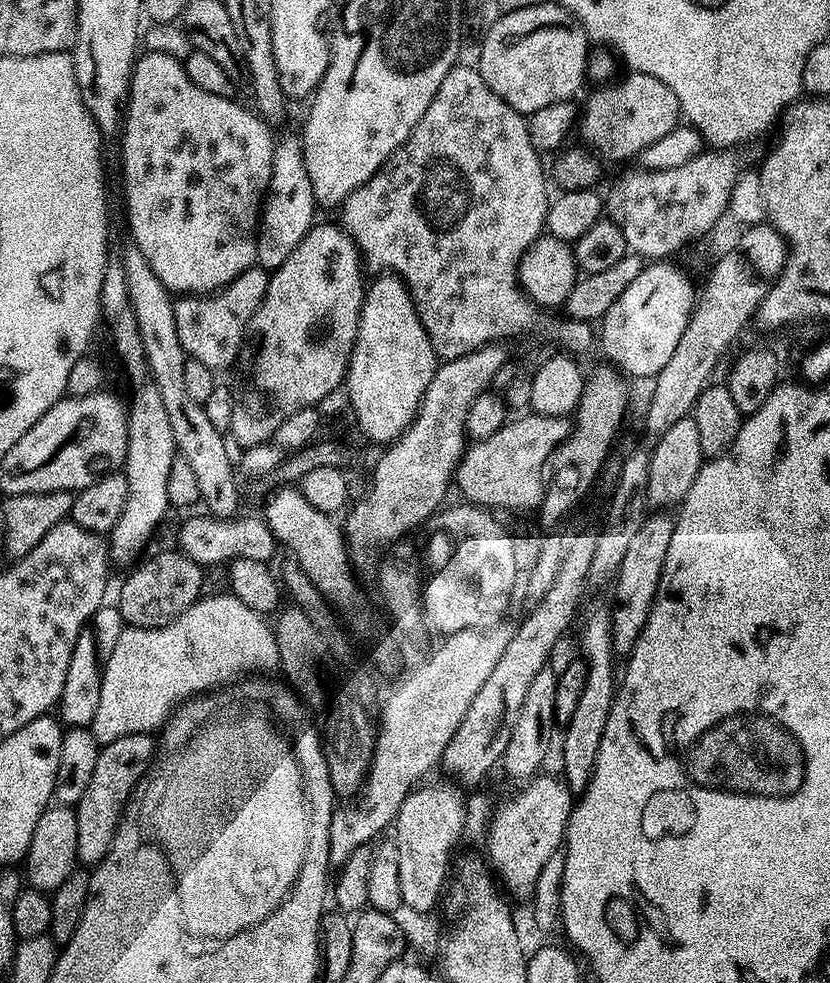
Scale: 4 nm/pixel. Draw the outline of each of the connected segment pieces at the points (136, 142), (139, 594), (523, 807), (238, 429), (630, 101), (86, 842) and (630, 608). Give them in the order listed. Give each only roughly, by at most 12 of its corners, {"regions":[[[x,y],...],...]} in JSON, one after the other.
{"regions":[[[145,51],[119,137],[131,243],[173,294],[257,263],[274,150]],[[181,550],[143,560],[120,588],[129,628],[166,626],[200,599]],[[535,775],[495,805],[486,850],[529,905],[567,839],[574,794]],[[317,223],[246,325],[230,429],[269,443],[343,385],[366,279]],[[650,74],[597,87],[578,112],[605,161],[639,157],[682,120]],[[147,732],[103,745],[74,805],[81,865],[101,864],[158,752]],[[645,515],[622,558],[611,605],[612,651],[642,634],[675,519]]]}

